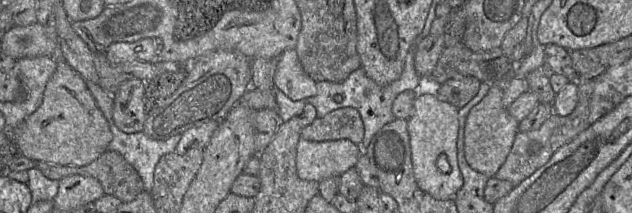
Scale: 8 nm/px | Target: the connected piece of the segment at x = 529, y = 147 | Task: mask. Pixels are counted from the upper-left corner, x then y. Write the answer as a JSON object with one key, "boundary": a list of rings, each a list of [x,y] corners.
{"boundary":[[[577,76],[576,82],[579,89],[579,100],[573,112],[567,116],[553,113],[539,129],[527,132],[518,131],[505,162],[492,177],[510,181],[514,186],[519,185],[544,166],[559,148],[591,125],[589,123],[589,105],[594,90],[594,79],[584,79]]]}

